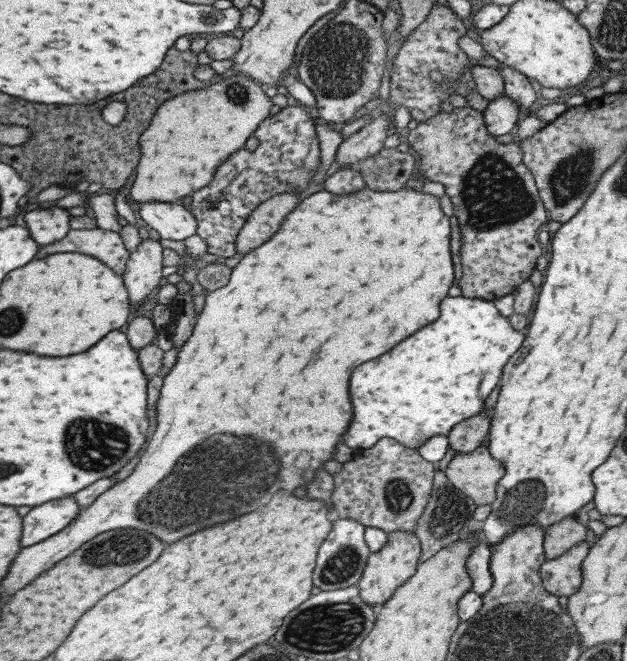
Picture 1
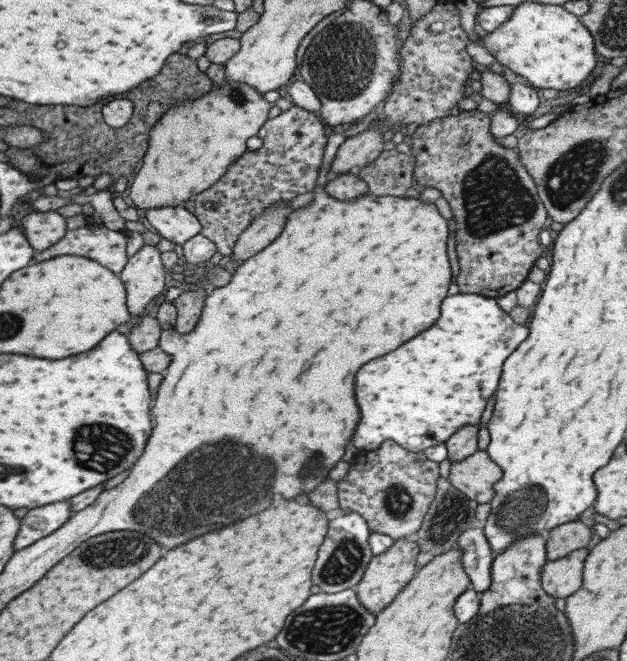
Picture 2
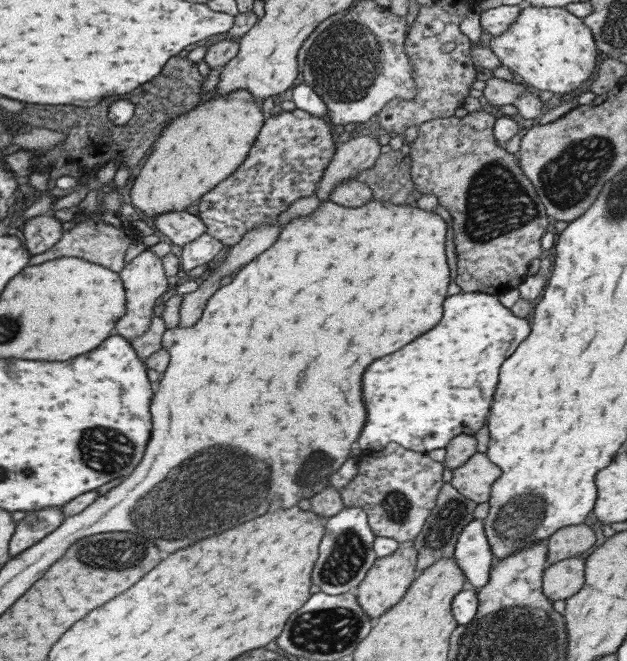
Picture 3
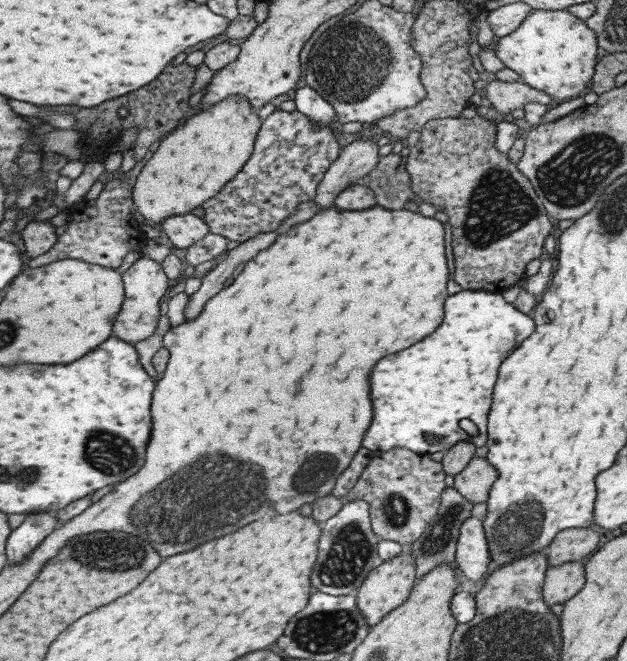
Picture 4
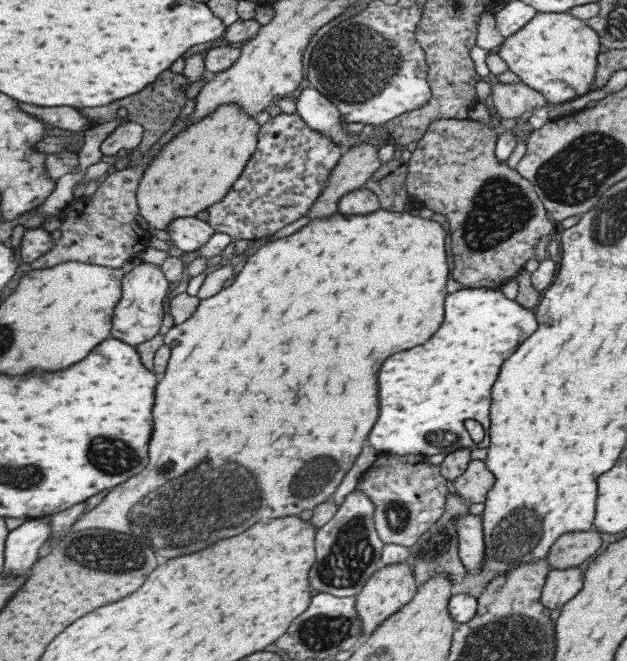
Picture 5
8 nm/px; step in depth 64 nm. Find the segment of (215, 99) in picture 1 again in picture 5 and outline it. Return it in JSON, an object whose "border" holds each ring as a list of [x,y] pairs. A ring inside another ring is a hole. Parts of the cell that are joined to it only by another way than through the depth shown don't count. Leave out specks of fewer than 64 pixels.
{"border":[[[224,104],[210,116],[204,116],[202,120],[188,125],[164,144],[160,154],[144,169],[137,188],[137,205],[142,217],[151,227],[166,231],[174,220],[196,217],[198,212],[207,210],[208,207],[222,200],[256,151],[259,130],[257,120],[248,116],[236,104]]]}

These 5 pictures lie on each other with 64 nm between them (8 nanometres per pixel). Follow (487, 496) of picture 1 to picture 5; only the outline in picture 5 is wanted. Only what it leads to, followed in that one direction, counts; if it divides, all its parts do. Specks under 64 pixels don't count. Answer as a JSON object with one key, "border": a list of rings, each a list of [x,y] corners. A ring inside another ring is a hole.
{"border":[[[471,460],[466,470],[453,481],[456,492],[462,498],[472,503],[484,502],[495,483],[495,476],[483,460]]]}

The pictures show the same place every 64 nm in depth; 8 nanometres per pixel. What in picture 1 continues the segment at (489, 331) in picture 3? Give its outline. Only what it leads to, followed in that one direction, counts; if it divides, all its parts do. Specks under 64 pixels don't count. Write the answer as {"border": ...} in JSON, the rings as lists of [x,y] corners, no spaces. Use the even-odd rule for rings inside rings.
{"border":[[[448,296],[440,304],[440,318],[434,324],[428,324],[408,340],[402,340],[402,344],[396,344],[392,352],[368,360],[352,372],[350,396],[354,418],[348,432],[342,436],[342,442],[359,451],[372,448],[386,436],[417,450],[431,436],[448,435],[456,424],[481,411],[484,400],[500,382],[504,364],[522,346],[525,336],[526,330],[514,330],[492,300]]]}

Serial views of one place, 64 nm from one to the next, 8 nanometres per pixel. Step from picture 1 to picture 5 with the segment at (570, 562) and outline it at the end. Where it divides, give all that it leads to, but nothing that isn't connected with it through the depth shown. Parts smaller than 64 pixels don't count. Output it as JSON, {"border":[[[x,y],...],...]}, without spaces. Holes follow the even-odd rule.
{"border":[[[552,568],[545,579],[541,603],[550,610],[562,608],[582,589],[584,579],[580,568],[566,568],[566,570]]]}

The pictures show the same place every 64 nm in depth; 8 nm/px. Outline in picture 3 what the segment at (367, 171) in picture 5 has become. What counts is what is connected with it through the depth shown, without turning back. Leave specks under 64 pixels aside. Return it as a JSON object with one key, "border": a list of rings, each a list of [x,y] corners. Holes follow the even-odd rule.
{"border":[[[371,135],[348,137],[325,168],[315,194],[321,200],[329,199],[331,190],[348,179],[356,179],[358,174],[372,165],[381,156],[378,139]]]}

